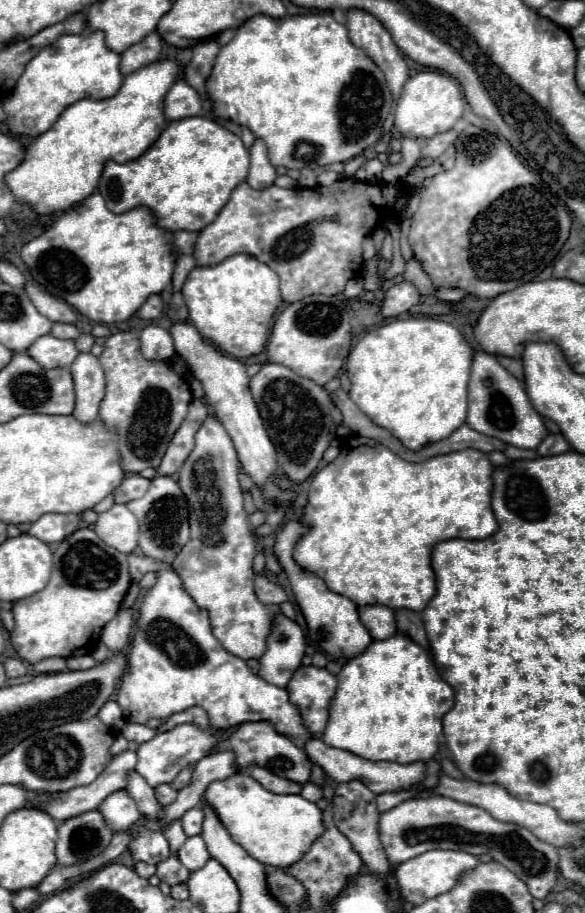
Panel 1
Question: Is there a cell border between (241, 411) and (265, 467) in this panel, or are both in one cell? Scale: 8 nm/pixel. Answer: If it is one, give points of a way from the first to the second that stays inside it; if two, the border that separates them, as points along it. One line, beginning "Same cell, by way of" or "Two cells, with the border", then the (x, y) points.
Same cell, by way of (251, 440)

